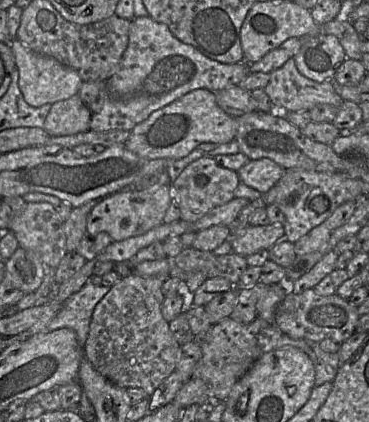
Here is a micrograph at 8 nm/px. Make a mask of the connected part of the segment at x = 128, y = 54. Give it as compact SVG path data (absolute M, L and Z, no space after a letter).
M148 16L131 20L129 43L118 70L106 81L105 99L99 112L92 113L90 130L131 131L150 114L199 88L213 92L239 85L250 73L250 64L225 64L202 54L191 45L178 40L164 23Z

